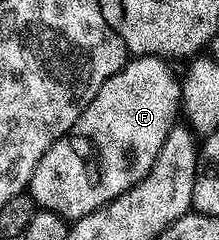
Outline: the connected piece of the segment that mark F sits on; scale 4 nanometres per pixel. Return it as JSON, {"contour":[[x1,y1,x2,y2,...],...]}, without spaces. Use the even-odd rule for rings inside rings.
{"contour":[[139,56,130,59,120,72,116,72,111,78,107,78,107,82,103,82,103,90,99,90,99,94,95,94,95,98,91,98,87,110,83,110,83,114,77,119,69,135,55,141,47,150,47,154,43,154,43,158,39,158,39,166,35,166,35,174,31,178,27,189,28,195,32,196,38,209,59,214,62,218,70,222,78,220,95,210,99,210,104,204,111,203,115,198,119,198,119,194,131,190,153,169,155,162,159,158,159,150,163,150,163,142,167,142,169,132,178,123,179,113,182,111,181,80,179,79,178,73,176,76,168,66,170,67,164,59,155,56]]}

